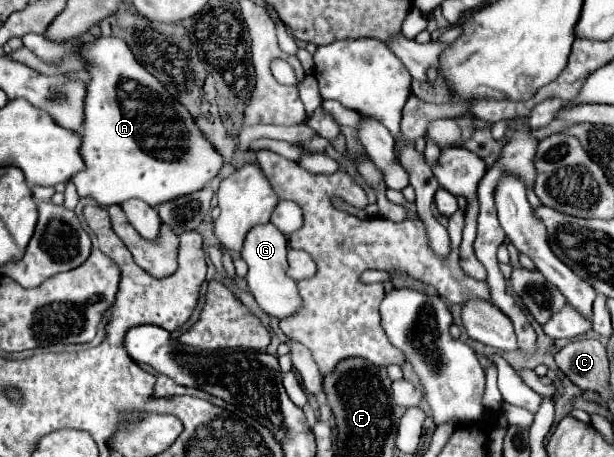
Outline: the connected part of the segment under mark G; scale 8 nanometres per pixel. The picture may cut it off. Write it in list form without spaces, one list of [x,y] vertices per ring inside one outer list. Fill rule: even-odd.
[[[262,224],[262,226],[254,226],[244,240],[244,248],[242,248],[242,258],[248,264],[248,274],[246,274],[246,282],[248,282],[248,290],[254,294],[258,306],[276,318],[286,318],[290,314],[296,314],[302,308],[302,298],[298,294],[298,286],[296,280],[292,280],[286,274],[286,252],[288,252],[288,244],[286,244],[286,236],[274,226],[274,224]]]

